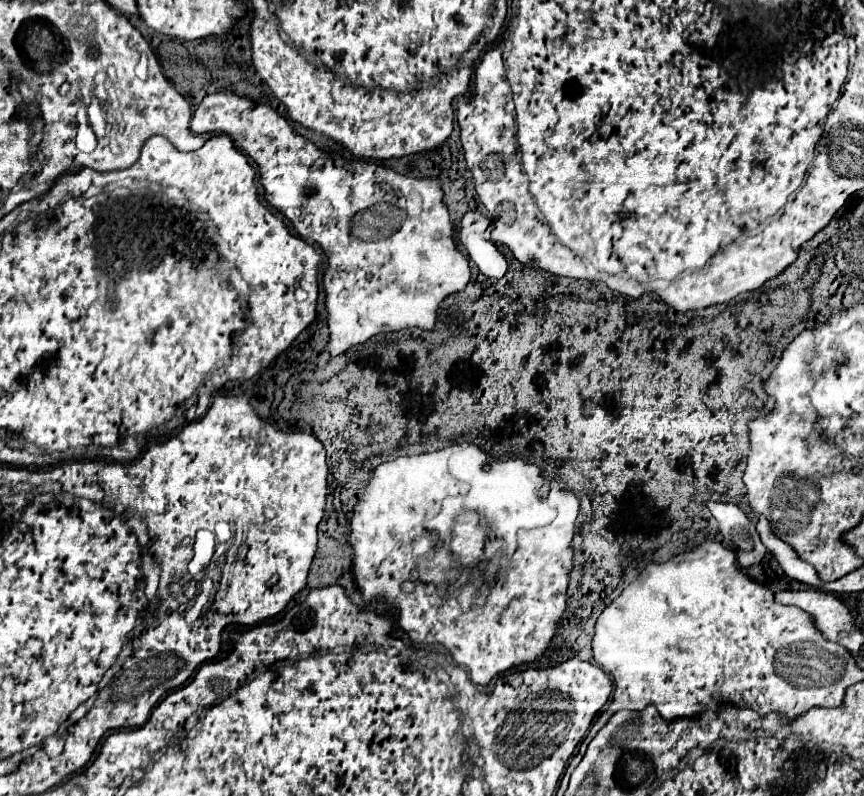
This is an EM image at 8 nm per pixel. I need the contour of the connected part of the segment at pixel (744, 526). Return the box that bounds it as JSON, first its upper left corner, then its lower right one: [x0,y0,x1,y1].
[706,502,766,568]

